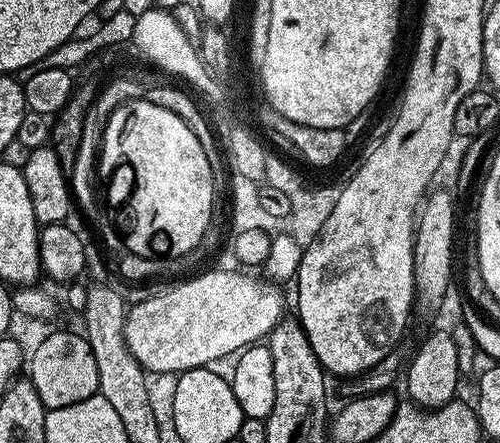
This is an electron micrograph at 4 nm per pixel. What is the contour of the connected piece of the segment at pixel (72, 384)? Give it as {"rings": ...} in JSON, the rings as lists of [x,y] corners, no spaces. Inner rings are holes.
{"rings":[[[54,329],[28,359],[28,378],[36,385],[42,404],[51,411],[64,409],[64,405],[76,405],[76,401],[99,394],[96,359],[85,334],[77,333]]]}

